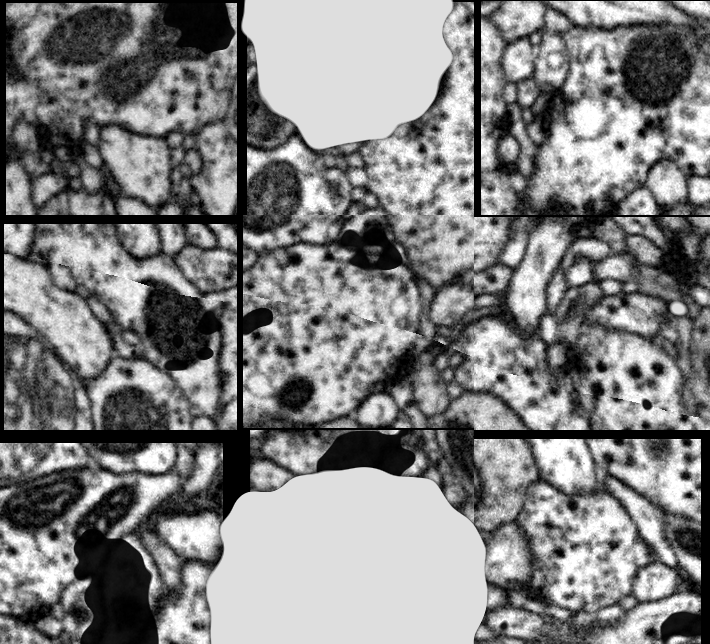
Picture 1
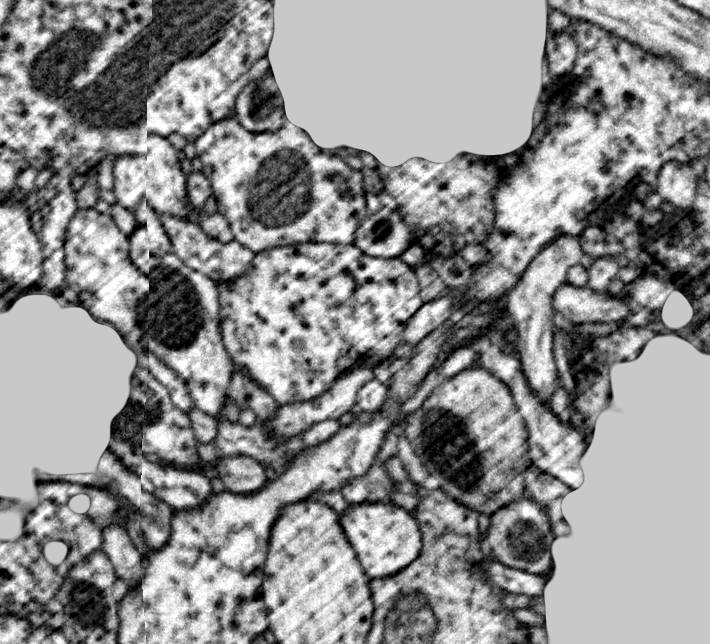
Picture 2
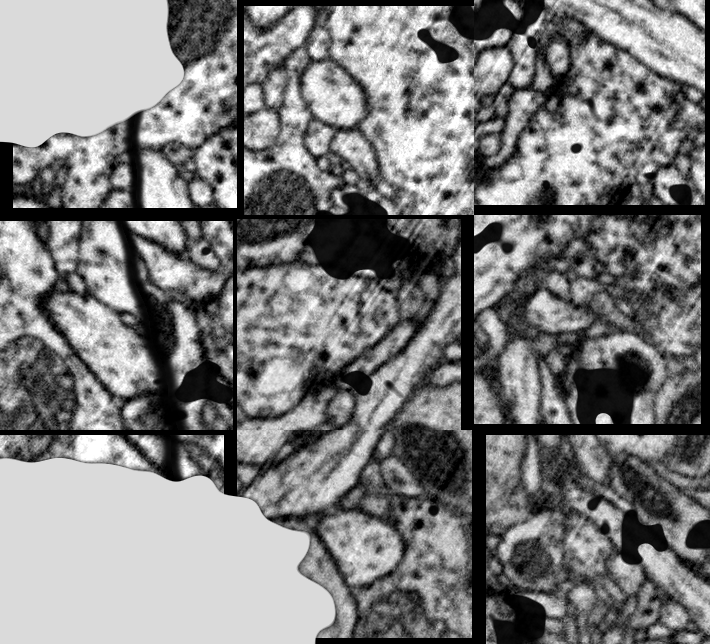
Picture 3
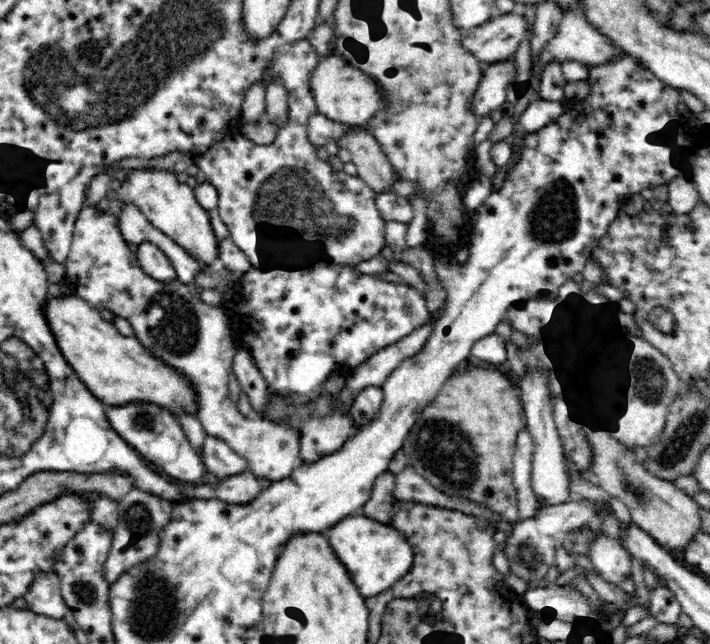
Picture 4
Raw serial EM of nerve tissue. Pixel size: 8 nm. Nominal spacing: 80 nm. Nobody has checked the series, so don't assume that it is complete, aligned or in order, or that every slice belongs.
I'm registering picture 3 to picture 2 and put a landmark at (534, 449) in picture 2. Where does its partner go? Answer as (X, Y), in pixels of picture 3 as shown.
(538, 466)

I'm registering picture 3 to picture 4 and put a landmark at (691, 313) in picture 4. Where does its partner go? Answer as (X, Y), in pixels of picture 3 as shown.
(678, 307)

